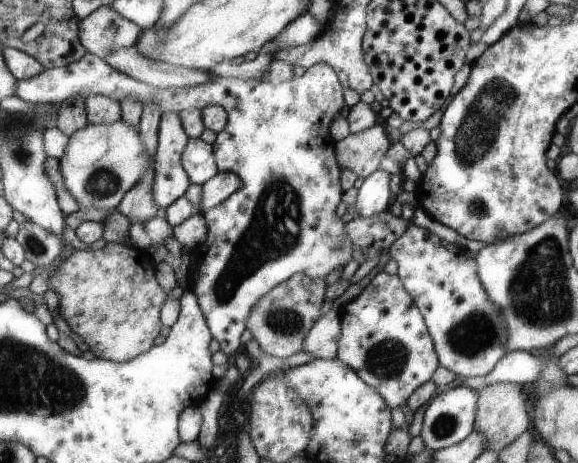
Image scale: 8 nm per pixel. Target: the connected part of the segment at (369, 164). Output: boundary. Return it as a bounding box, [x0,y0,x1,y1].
[336,123,390,177]

